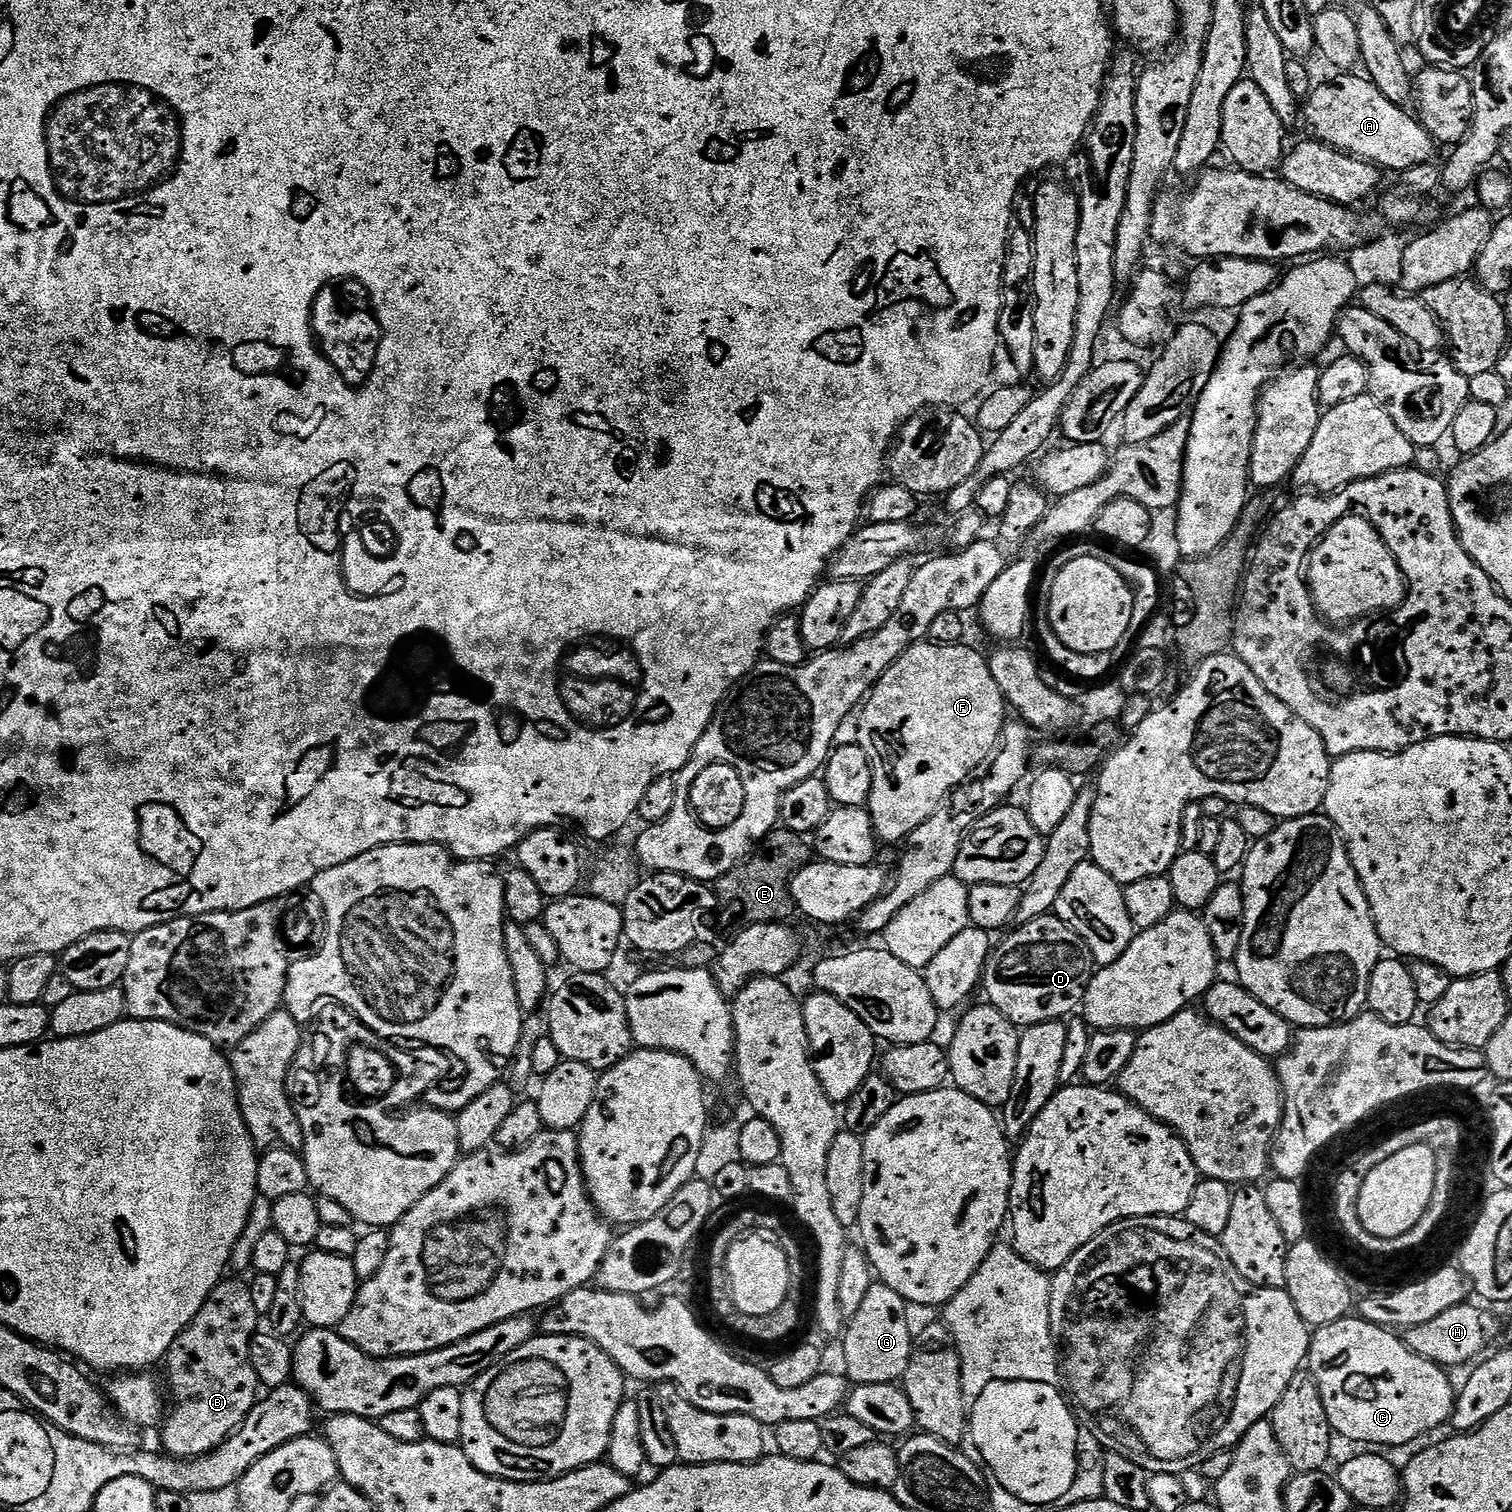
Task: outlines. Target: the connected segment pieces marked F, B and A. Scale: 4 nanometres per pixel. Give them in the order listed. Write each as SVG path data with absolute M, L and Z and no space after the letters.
M964 642L910 645L884 671L859 709L858 742L862 750L866 750L866 758L870 758L872 767L872 789L866 807L881 841L889 840L897 845L907 841L908 835L936 813L937 808L977 771L975 768L980 763L983 765L997 751L1001 743L1006 723L1004 696L998 690L998 682L994 682L994 674L990 674L985 653L975 652L966 645Z
M225 1278L208 1295L190 1326L178 1334L166 1357L166 1388L171 1403L172 1400L176 1403L167 1409L162 1421L162 1448L167 1455L204 1456L226 1443L246 1414L250 1414L262 1392L250 1358L252 1339L261 1327L260 1320L262 1313L254 1306L251 1287L245 1281L243 1284L240 1280Z
M1340 74L1337 80L1332 80L1329 84L1317 83L1312 92L1302 104L1302 120L1308 123L1308 128L1315 139L1323 144L1329 144L1331 148L1336 148L1340 152L1349 152L1351 156L1356 156L1359 160L1366 160L1369 164L1375 164L1381 170L1403 174L1407 168L1413 168L1416 164L1426 164L1433 159L1432 156L1438 151L1438 145L1432 136L1420 123L1415 115L1412 116L1407 111L1407 107L1390 102L1374 86L1367 75L1352 76L1356 74Z

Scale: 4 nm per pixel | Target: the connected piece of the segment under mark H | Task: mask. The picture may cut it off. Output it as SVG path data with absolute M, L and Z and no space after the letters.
M1465 1302L1458 1306L1450 1306L1450 1310L1438 1314L1438 1318L1430 1318L1430 1322L1422 1322L1422 1326L1407 1329L1402 1336L1404 1345L1414 1350L1414 1354L1418 1354L1420 1358L1426 1358L1445 1370L1460 1368L1468 1363L1471 1365L1473 1361L1489 1351L1488 1343L1495 1338L1496 1331L1500 1328L1499 1318L1494 1313L1487 1312L1492 1310L1479 1303L1476 1303L1477 1305L1472 1303Z

